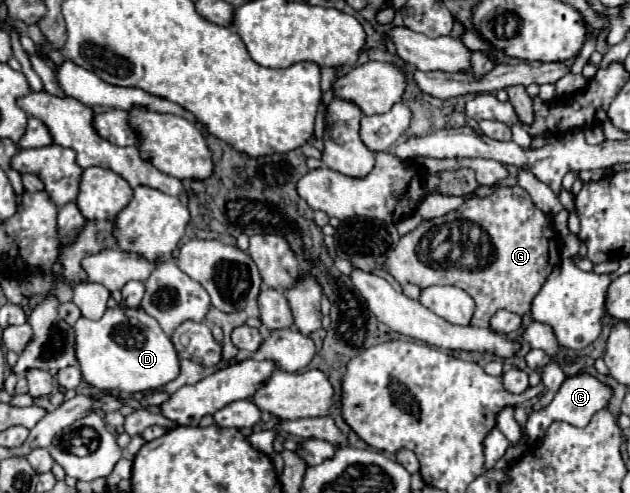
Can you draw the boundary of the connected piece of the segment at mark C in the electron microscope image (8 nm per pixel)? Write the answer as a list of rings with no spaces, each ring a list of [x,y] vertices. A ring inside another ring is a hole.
[[[588,372],[568,376],[568,378],[562,382],[560,390],[556,392],[554,400],[552,400],[548,406],[530,412],[528,422],[526,422],[526,430],[528,430],[528,436],[530,436],[530,444],[536,444],[536,442],[540,440],[540,436],[544,436],[548,424],[552,424],[554,420],[562,420],[562,422],[568,422],[568,424],[576,424],[578,428],[588,426],[590,418],[592,418],[598,410],[602,410],[602,408],[608,406],[612,394],[614,394],[614,390],[612,390],[606,382],[598,380],[596,376],[592,376],[592,374],[588,374]]]

